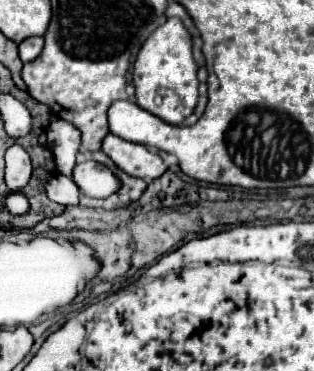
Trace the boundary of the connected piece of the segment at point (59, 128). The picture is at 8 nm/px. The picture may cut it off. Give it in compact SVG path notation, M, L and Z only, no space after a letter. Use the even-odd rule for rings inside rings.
M56 120L48 126L48 148L54 154L58 172L72 176L72 170L76 166L76 156L80 148L80 134L74 124L66 120Z

